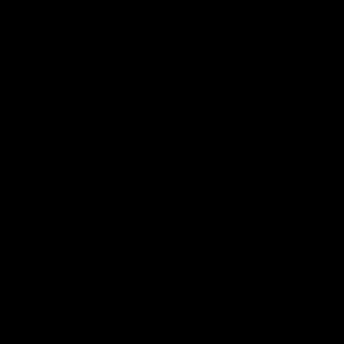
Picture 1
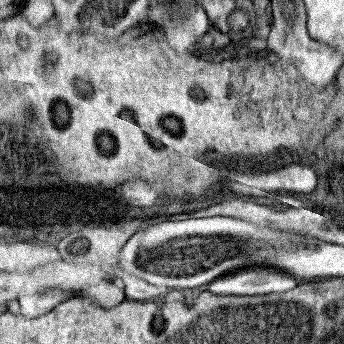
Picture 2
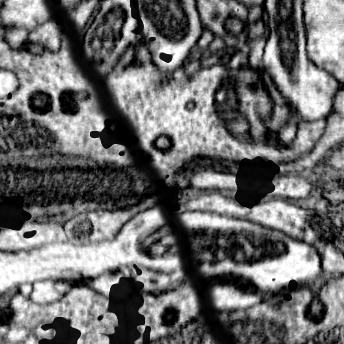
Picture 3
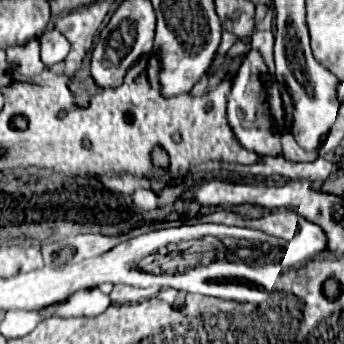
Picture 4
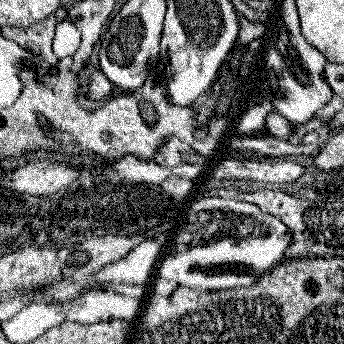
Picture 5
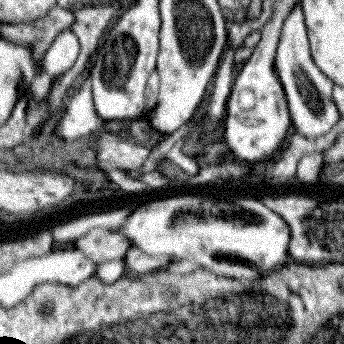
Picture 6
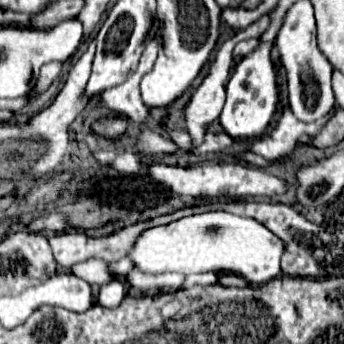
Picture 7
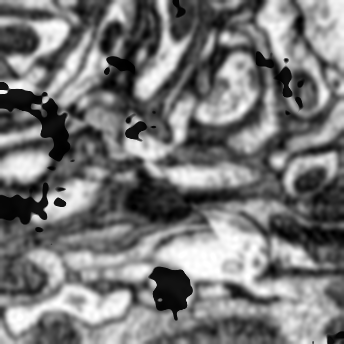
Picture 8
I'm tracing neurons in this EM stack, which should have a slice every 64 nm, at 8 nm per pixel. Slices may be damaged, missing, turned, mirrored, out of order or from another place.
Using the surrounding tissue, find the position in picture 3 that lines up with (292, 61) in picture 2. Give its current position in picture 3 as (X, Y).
(288, 83)

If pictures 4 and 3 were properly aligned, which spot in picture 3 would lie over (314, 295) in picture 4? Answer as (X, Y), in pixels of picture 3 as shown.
(295, 319)

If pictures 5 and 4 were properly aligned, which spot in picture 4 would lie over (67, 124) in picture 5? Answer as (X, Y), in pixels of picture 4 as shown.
(49, 132)

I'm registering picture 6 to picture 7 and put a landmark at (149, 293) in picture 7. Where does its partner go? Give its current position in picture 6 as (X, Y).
(149, 272)

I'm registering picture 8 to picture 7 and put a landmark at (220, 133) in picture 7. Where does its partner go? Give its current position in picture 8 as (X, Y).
(202, 127)

